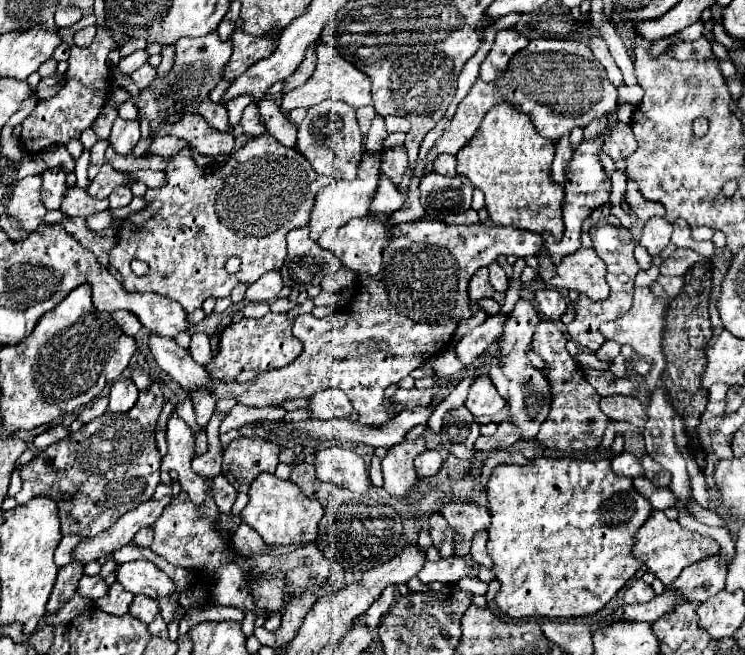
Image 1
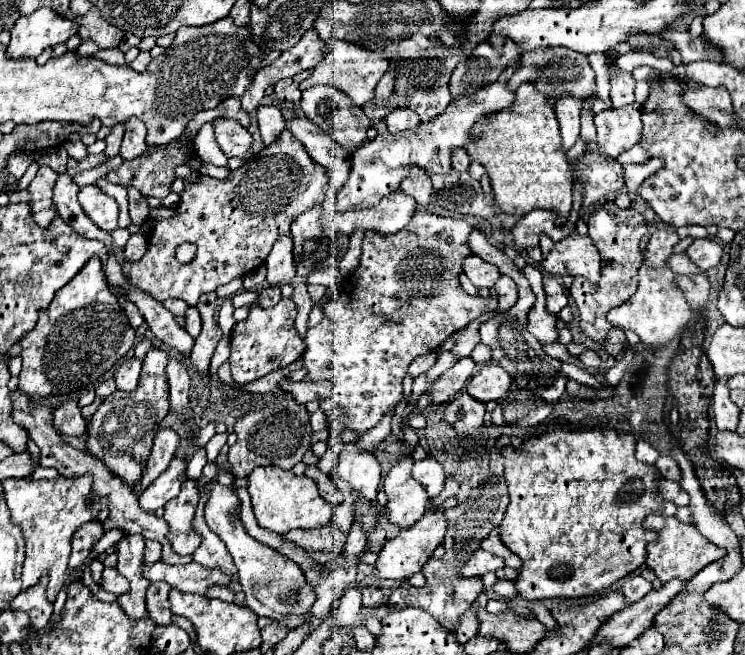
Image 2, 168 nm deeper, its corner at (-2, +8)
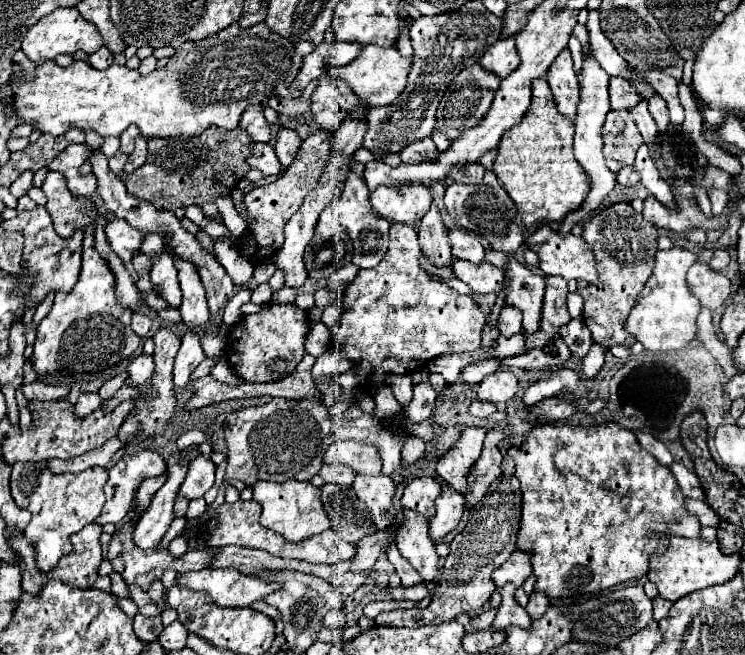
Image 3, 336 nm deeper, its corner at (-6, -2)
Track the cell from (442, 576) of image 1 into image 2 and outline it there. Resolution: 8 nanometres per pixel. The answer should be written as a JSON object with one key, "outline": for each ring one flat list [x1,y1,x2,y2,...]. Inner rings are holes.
{"outline":[[479,550,473,554,473,558,463,566,463,576,483,576,487,572,497,572,505,566,505,560,491,554,491,552,485,552,485,550]]}

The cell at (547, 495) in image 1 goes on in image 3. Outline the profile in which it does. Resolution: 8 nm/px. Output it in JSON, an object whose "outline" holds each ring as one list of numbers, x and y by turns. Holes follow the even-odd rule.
{"outline":[[537,426,533,428,527,438,523,440,521,448,509,448,507,454,515,460,515,476,521,482,521,492,523,492,523,510,521,510,521,528,517,534,517,550,527,552,531,558,533,574,537,578,535,582,535,592,545,592,549,598,569,598,569,596,581,596,581,594,595,594,601,590,607,590,615,584,627,582,627,580,639,580,647,576,649,570,649,558,653,554,661,555,666,552,669,544,667,540,659,540,663,536,683,536,683,538,699,538,699,520,691,516,683,508,683,494,669,472,669,468,657,464,657,460,641,448,637,442,637,436,625,428,619,426,591,426,591,428,581,428,581,426]]}

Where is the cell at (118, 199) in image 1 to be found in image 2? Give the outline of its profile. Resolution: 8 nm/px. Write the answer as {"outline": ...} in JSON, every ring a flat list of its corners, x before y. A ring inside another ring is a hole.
{"outline":[[129,188,129,214,135,226,143,226,149,218,149,204,145,200,143,194,139,194,139,190]]}

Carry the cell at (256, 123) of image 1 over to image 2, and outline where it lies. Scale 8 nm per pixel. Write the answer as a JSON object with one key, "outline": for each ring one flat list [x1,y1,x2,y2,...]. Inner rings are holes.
{"outline":[[259,106,257,120,259,120,259,132,265,146,275,142,279,134,285,130,285,118,281,116,281,110,275,106]]}

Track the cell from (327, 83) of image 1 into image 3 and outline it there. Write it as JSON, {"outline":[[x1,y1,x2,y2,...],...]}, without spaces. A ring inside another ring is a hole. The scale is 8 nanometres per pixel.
{"outline":[[367,44,353,62,339,68,331,68,329,76,345,80,351,86,351,90,373,108,373,106,389,106,403,92,409,68,411,68,411,58,401,56,397,48,381,48,377,44]]}

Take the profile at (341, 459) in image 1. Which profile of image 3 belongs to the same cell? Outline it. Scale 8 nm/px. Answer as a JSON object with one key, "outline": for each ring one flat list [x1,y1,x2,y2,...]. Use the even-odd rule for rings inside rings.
{"outline":[[357,474,355,482,353,482,353,490,355,490,357,498,371,510,371,518,373,518,373,522,375,522,375,526,379,530,387,528,393,522,395,506,393,506,391,500,395,496,395,482,393,482,391,476,383,476,383,474,379,474,379,476,365,476,365,474]]}

